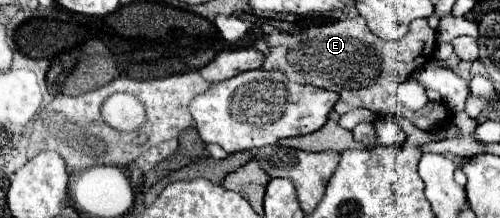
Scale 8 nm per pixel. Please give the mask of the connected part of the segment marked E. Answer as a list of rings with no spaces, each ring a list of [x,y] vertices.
[[[364,17],[334,21],[320,27],[304,29],[302,33],[272,33],[264,37],[268,43],[268,55],[262,69],[278,69],[290,81],[310,83],[314,87],[340,93],[336,113],[344,115],[356,107],[370,109],[378,115],[406,115],[416,127],[432,129],[446,119],[446,105],[442,101],[430,101],[420,111],[410,111],[396,101],[396,85],[406,81],[416,67],[422,67],[436,45],[436,31],[432,31],[426,19],[410,23],[408,33],[400,41],[382,41],[370,33]]]

